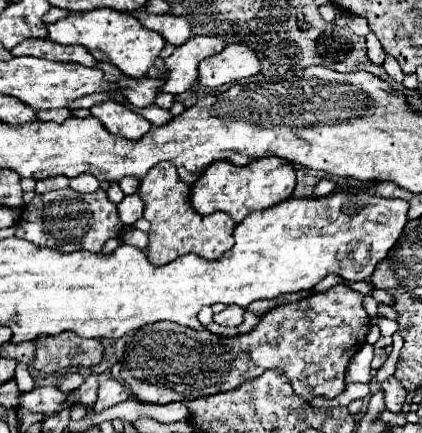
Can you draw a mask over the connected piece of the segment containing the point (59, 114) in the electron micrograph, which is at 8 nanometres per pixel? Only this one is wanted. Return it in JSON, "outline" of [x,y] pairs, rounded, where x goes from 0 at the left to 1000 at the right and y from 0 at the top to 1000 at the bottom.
{"outline":[[[130,249],[130,254],[92,254],[88,259],[88,277],[126,277],[126,282],[149,282],[173,263],[173,254],[164,249]]]}

